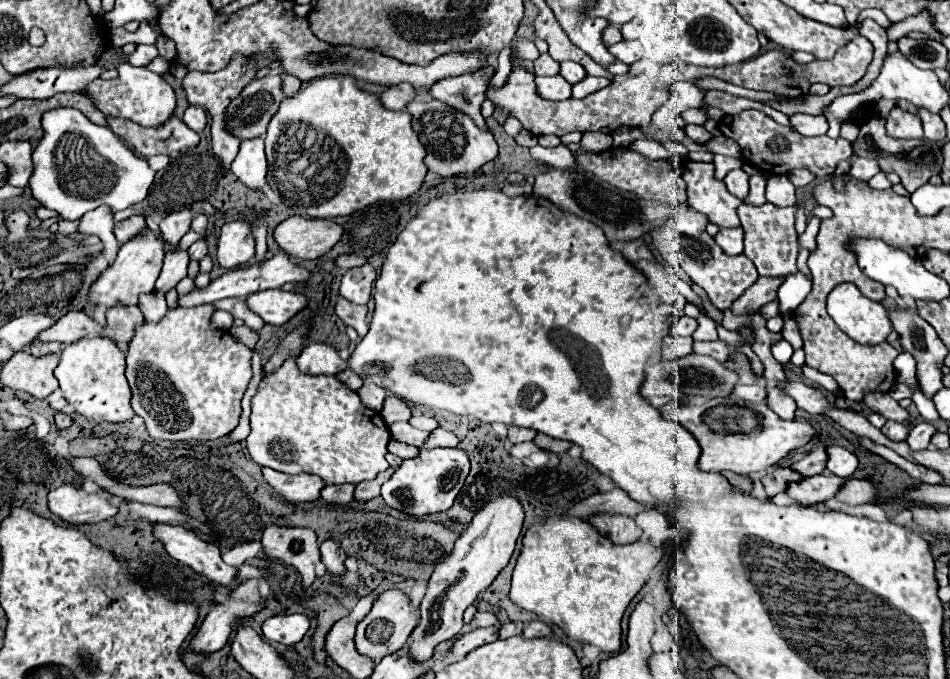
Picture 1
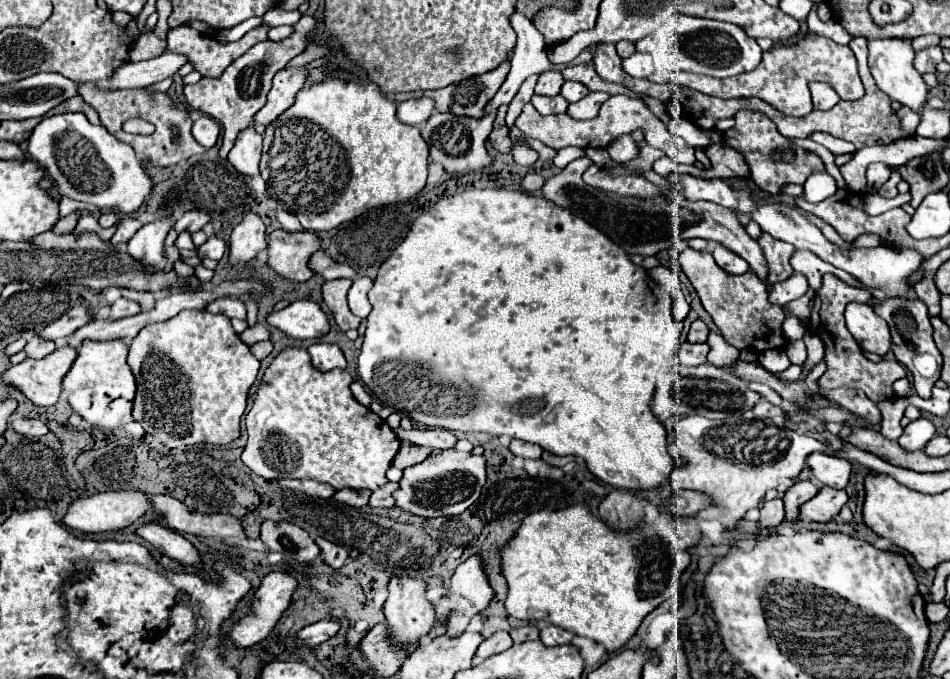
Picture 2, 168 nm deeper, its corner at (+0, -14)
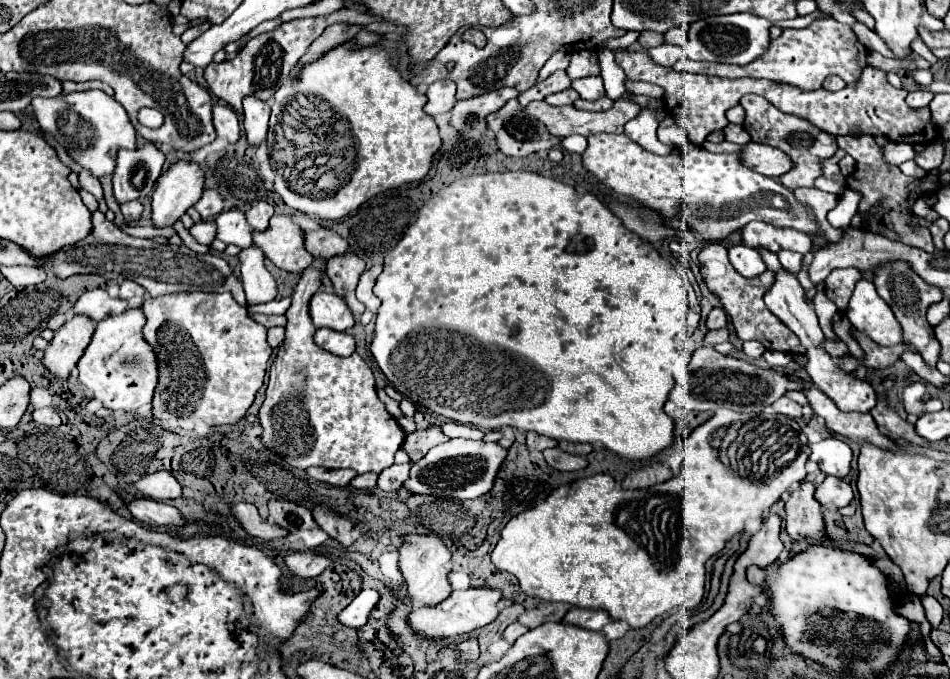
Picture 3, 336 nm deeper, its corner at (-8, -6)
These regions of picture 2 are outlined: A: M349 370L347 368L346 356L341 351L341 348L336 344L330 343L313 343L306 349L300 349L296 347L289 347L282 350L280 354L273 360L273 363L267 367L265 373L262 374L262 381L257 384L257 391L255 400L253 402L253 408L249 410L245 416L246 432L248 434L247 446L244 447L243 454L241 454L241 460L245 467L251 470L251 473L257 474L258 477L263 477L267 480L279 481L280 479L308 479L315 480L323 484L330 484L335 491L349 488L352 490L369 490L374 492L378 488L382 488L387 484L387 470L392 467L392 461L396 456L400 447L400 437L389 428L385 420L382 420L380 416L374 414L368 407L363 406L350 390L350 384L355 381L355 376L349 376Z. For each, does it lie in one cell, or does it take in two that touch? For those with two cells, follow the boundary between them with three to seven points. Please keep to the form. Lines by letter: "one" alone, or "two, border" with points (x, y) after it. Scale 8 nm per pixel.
A: two, border (306, 348), (310, 363), (316, 369), (323, 371), (335, 368), (347, 370)

